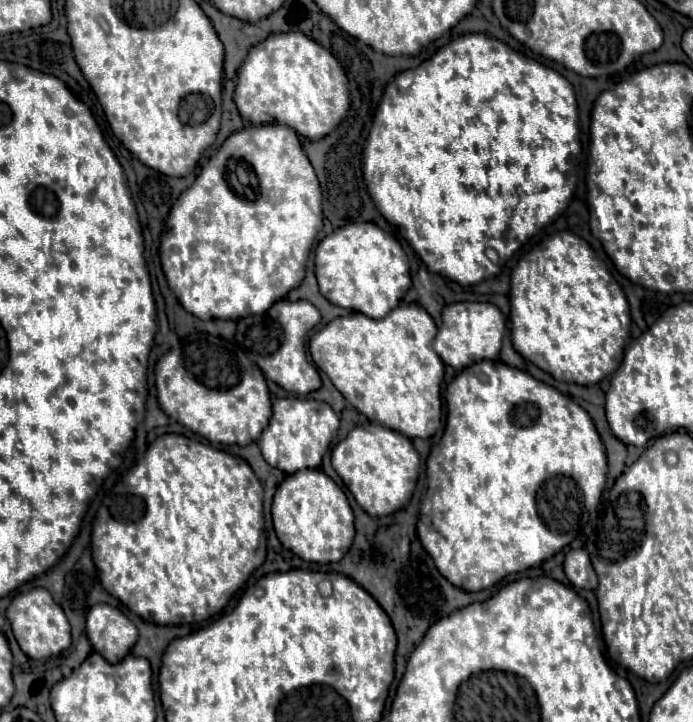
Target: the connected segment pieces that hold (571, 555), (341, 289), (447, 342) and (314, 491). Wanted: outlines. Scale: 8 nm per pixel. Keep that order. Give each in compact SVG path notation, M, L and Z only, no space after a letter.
M570 550L564 558L564 574L576 588L596 590L598 576L590 564L586 550Z
M372 222L348 224L334 230L318 244L314 264L320 294L334 306L362 312L368 318L384 318L400 304L412 284L408 258L400 242Z
M486 302L450 304L442 312L442 324L444 326L434 338L434 350L442 358L444 364L452 366L454 370L462 370L474 362L498 358L506 322L504 322L502 312L494 304L486 304Z
M300 470L288 476L274 494L272 520L282 546L316 564L340 562L354 540L354 514L348 498L322 470Z

